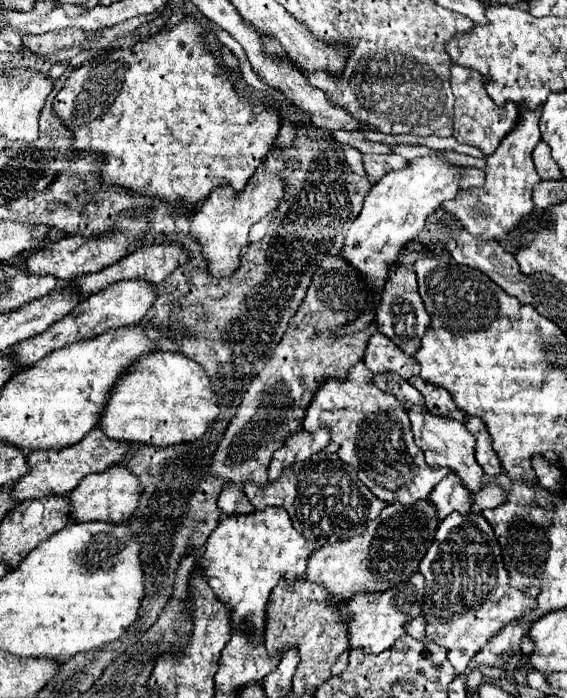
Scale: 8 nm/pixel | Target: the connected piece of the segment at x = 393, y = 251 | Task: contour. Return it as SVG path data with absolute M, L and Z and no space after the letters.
M444 153L424 155L408 161L404 169L386 173L366 195L364 207L356 221L346 233L346 245L342 257L350 261L372 287L380 291L384 287L390 265L396 263L404 243L418 237L426 217L434 213L444 201L450 201L458 193L458 183L462 179L462 167L452 163Z

